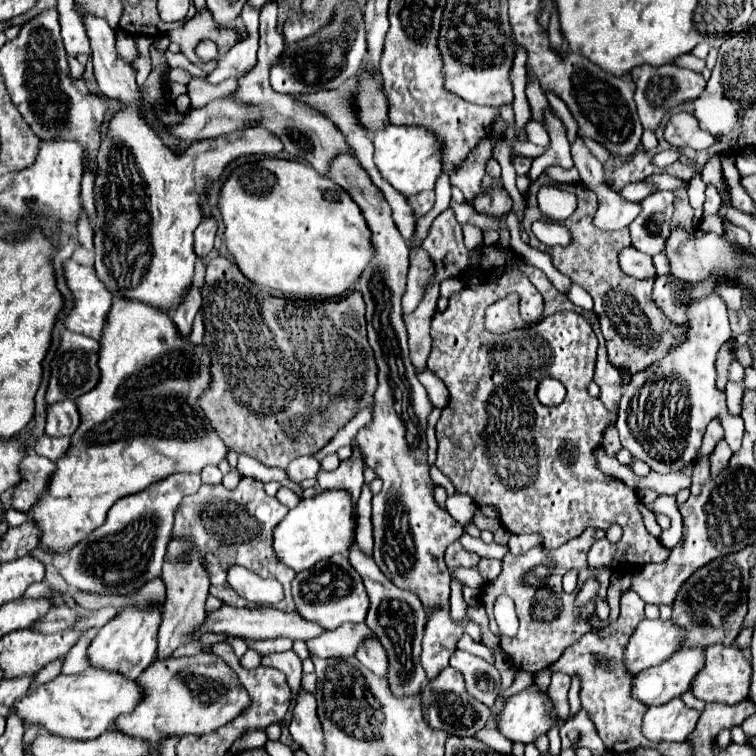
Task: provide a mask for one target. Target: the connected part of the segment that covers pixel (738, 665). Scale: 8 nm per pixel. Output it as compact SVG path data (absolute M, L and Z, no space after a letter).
M708 646L704 650L704 668L692 680L690 692L704 702L720 702L720 704L738 704L746 700L748 686L752 680L752 664L746 658L746 652L736 646Z

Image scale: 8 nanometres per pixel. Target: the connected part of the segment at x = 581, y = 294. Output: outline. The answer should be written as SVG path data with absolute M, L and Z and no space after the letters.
M572 284L572 286L570 286L570 290L568 290L568 298L570 298L576 306L580 306L582 310L592 312L592 296L590 296L584 288L580 288L578 284Z

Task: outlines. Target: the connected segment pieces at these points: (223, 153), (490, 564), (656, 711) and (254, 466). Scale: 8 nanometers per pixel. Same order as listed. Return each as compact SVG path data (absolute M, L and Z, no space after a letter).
M76 4L76 12L80 14L88 40L90 40L94 76L102 94L106 98L116 98L118 102L128 106L110 120L110 128L100 144L100 152L96 158L98 174L96 174L96 184L94 184L94 198L96 198L96 208L98 208L98 216L96 216L98 220L94 228L94 248L96 248L94 270L114 298L128 298L128 300L154 306L162 312L170 312L182 304L186 292L194 284L196 254L192 248L192 232L202 222L202 212L198 204L200 190L202 190L202 196L206 196L210 184L222 174L224 166L232 162L234 158L244 156L244 154L274 156L282 150L282 144L266 128L248 128L244 132L232 132L232 136L220 136L216 140L196 142L184 154L172 152L170 148L162 144L158 134L148 126L148 120L138 112L138 102L142 100L142 94L136 86L136 70L132 68L130 62L124 62L116 54L114 30L108 26L104 18L90 14L80 4Z
M480 558L478 562L478 570L484 578L484 582L488 580L494 580L498 574L500 574L500 560L494 560L494 558Z
M670 700L660 708L648 708L642 720L642 734L650 742L684 742L696 728L700 714L682 700Z
M246 455L239 456L237 469L242 476L251 477L263 483L277 481L283 486L294 490L297 494L300 494L299 485L292 482L292 480L286 476L286 472L284 472L283 469L266 467L257 460Z

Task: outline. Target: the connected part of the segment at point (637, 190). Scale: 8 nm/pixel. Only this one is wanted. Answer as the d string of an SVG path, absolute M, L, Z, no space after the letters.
M638 182L638 184L628 184L626 188L622 188L622 196L626 200L632 200L632 202L642 202L646 196L658 192L658 186L656 184L648 184L648 182Z

